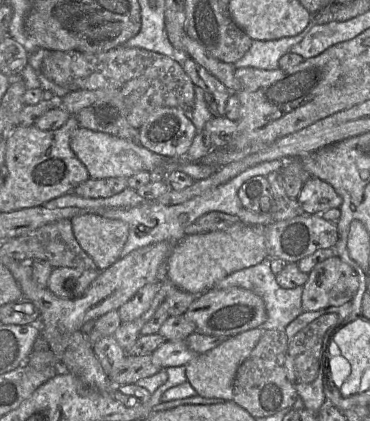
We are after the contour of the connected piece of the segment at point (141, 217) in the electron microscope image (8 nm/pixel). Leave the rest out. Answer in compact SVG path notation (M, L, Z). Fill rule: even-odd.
M277 159L257 164L228 182L178 205L164 205L158 200L147 200L141 197L136 190L127 187L122 192L107 198L84 198L73 193L68 193L46 202L43 206L49 209L66 207L101 208L102 210L98 210L97 214L110 219L119 219L127 223L129 226L129 234L120 254L120 258L123 258L138 248L161 241L167 241L174 246L186 235L185 227L206 213L219 211L237 216L243 208L238 196L240 187L255 176L262 175L266 177L272 172L281 172L285 162L286 160Z

